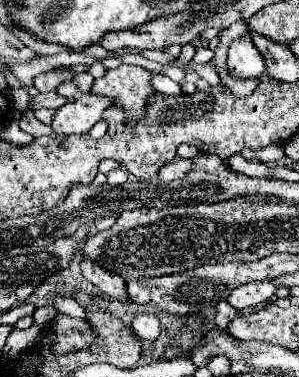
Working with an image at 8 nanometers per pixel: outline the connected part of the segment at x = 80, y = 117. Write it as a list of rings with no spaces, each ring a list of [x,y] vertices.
[[[73,82],[61,84],[57,94],[73,96],[75,100],[61,106],[53,118],[53,130],[57,134],[69,136],[69,134],[87,134],[99,120],[105,108],[109,108],[113,102],[111,98],[95,98],[91,94],[81,94]]]

